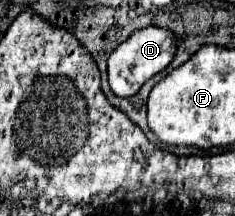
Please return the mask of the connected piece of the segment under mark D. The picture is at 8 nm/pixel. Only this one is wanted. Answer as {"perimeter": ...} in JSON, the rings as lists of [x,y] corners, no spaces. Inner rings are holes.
{"perimeter":[[[145,27],[135,31],[115,51],[111,51],[107,59],[111,91],[119,97],[135,95],[145,81],[149,81],[153,75],[163,71],[175,59],[175,53],[177,53],[177,37],[173,31],[161,27]]]}

